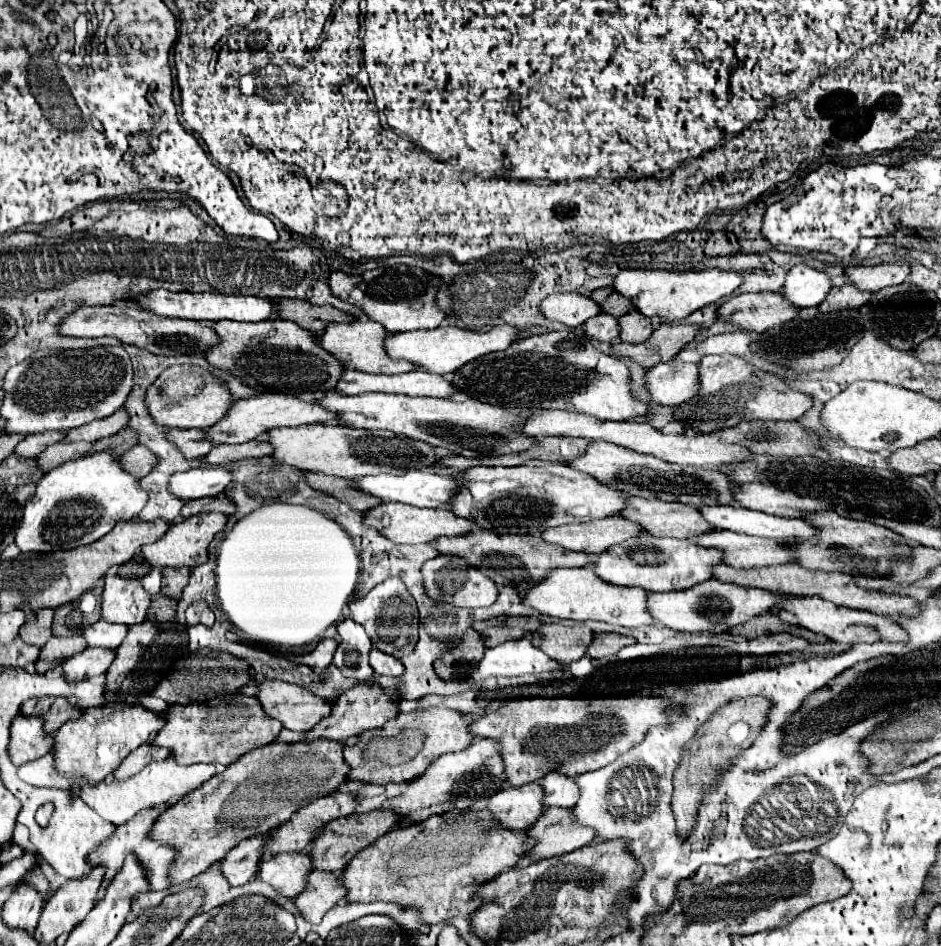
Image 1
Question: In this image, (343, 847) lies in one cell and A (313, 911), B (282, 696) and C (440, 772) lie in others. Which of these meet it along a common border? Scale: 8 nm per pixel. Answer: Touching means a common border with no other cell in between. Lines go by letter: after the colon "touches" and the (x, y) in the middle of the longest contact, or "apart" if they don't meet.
A: touches (326, 871)
B: apart
C: touches (394, 811)

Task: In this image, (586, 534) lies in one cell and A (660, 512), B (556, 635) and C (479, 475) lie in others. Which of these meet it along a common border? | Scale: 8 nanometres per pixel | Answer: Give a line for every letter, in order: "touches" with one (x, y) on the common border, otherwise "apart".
A: touches (633, 521)
B: apart
C: touches (578, 522)

